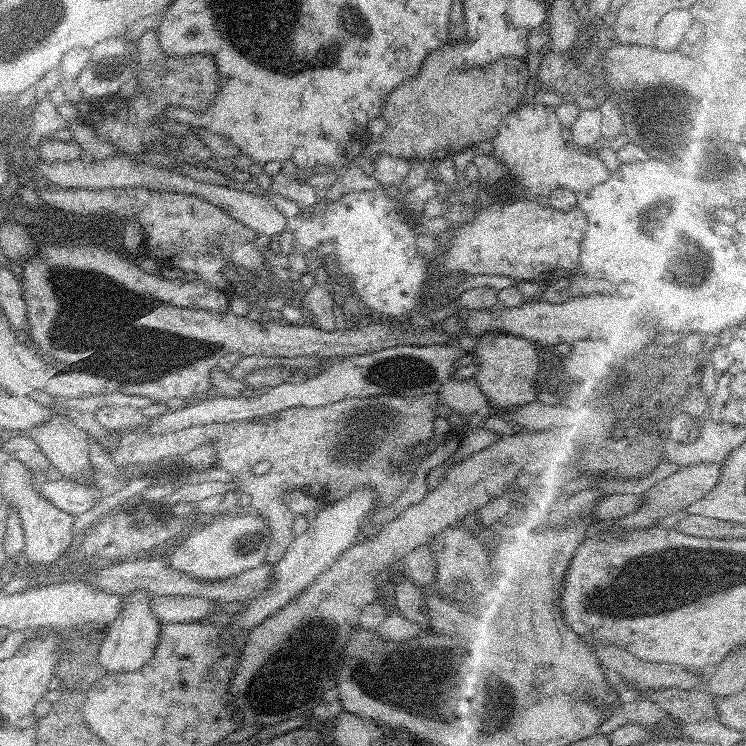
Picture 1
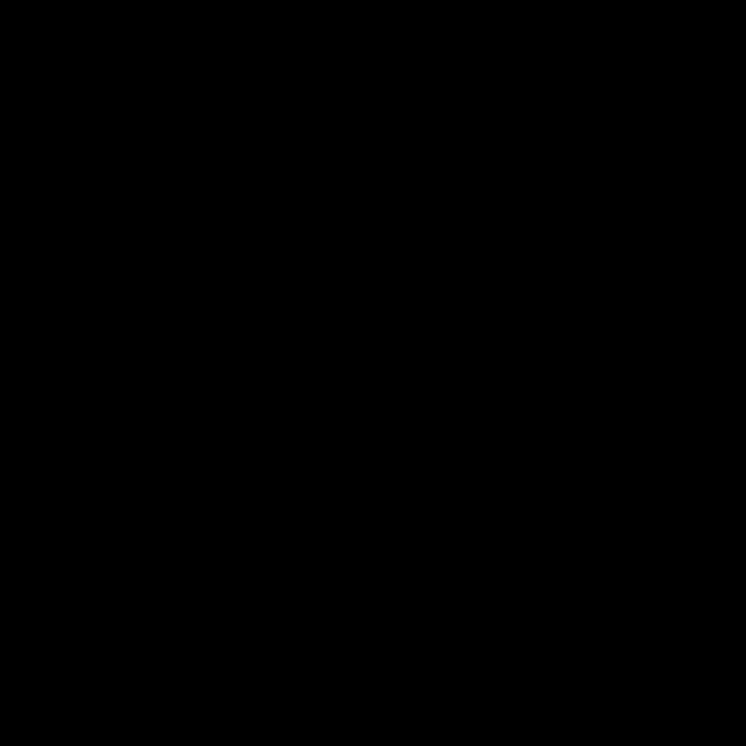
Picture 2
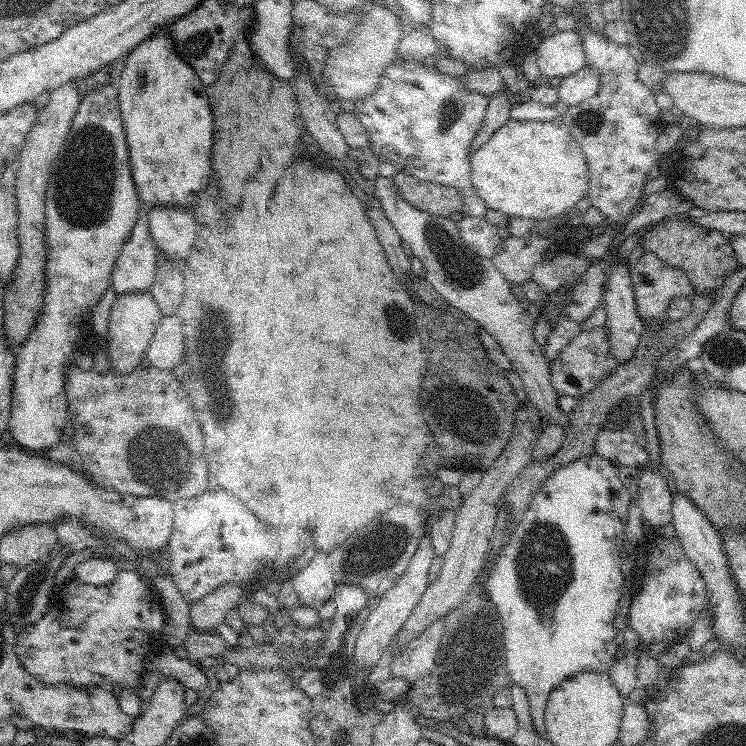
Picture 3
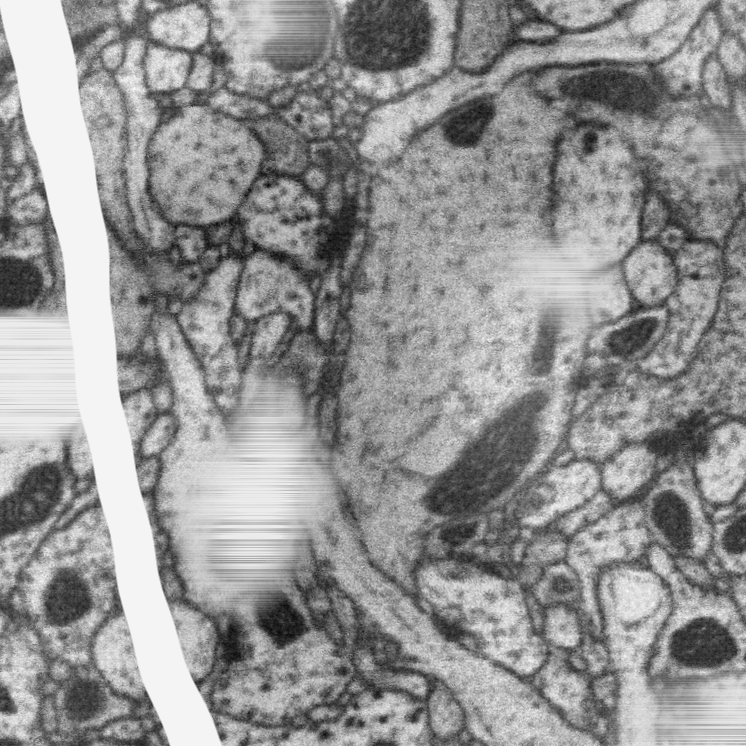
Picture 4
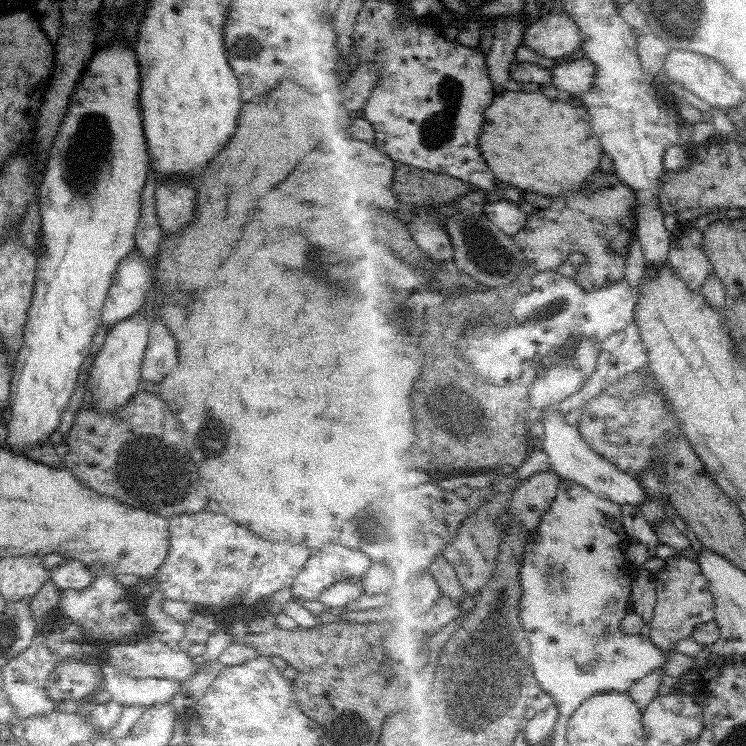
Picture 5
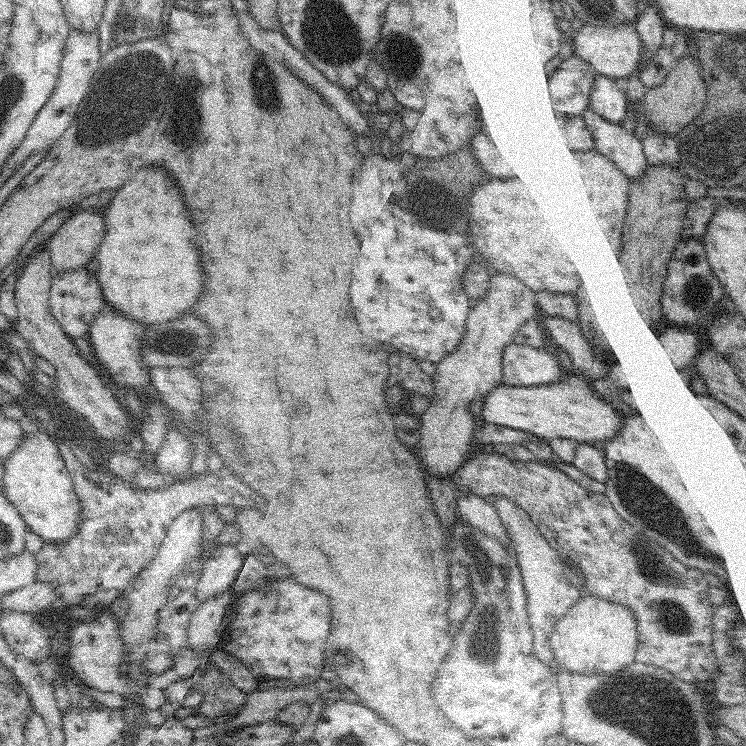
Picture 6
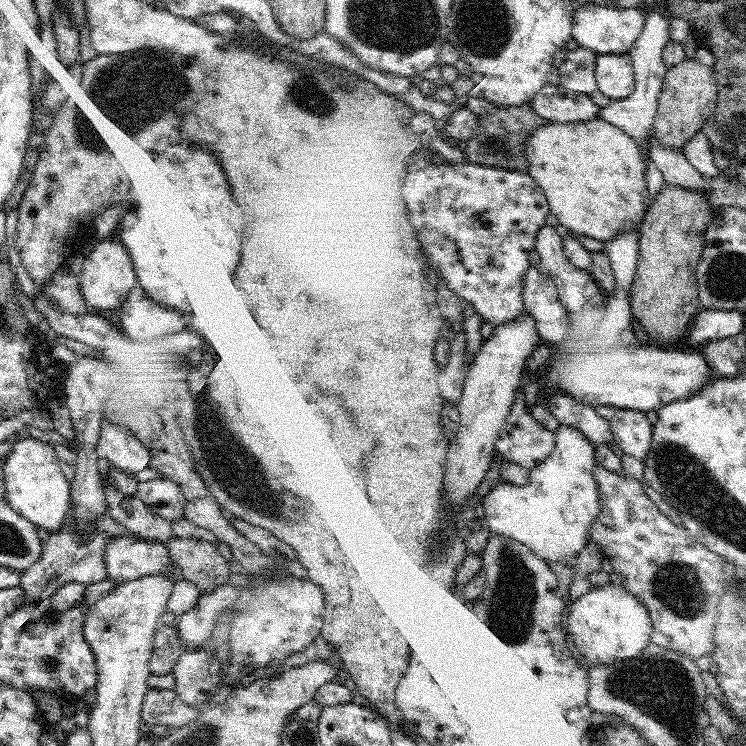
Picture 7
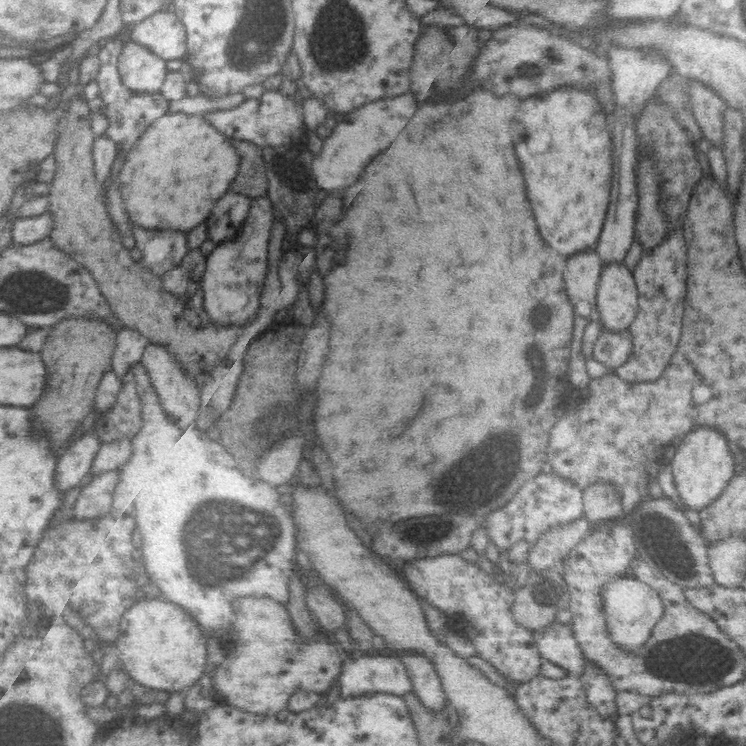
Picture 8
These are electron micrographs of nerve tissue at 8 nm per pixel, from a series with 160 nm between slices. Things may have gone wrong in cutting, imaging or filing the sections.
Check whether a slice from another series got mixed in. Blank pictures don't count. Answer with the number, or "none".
1

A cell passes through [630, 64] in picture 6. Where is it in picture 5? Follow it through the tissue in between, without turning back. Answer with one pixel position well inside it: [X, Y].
[554, 37]

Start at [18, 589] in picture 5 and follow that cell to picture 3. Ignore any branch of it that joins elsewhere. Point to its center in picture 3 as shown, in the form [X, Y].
[31, 543]

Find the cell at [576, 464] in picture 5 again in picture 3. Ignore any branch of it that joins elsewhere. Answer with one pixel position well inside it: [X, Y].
[467, 281]

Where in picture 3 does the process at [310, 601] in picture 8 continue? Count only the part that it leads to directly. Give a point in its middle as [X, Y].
[415, 661]

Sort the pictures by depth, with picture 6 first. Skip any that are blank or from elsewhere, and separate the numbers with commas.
6, 7, 4, 8, 3, 5

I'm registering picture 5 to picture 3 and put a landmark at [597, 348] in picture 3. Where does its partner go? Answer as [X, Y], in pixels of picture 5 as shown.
[619, 354]

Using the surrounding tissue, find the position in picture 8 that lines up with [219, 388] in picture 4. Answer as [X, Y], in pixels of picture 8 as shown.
[182, 404]

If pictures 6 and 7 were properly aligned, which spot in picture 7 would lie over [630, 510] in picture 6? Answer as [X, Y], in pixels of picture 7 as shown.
[659, 478]

